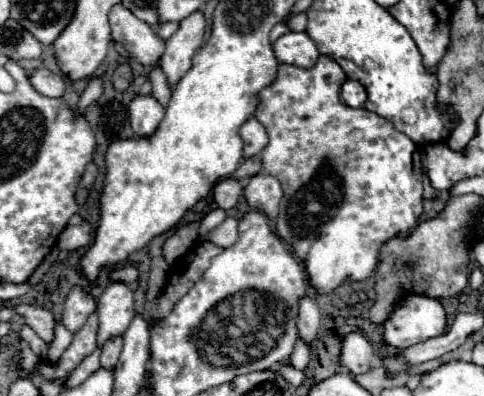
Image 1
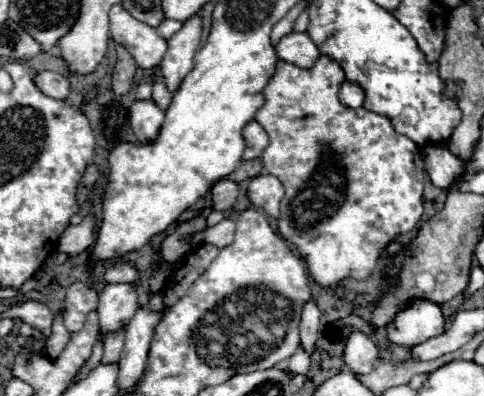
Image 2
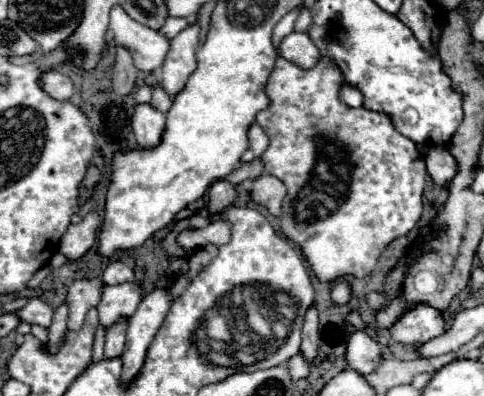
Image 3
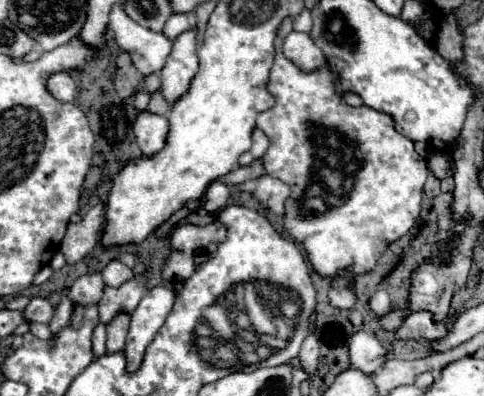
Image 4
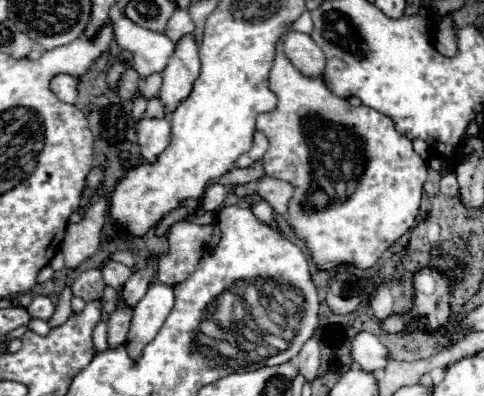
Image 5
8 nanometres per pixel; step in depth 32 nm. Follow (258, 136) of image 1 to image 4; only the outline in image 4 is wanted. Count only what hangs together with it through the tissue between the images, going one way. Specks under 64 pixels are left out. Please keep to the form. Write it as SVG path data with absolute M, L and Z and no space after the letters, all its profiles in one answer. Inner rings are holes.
M254 128L252 130L252 148L240 156L240 164L250 164L252 160L262 158L266 148L268 148L268 138L264 136L264 132L260 132L260 128Z

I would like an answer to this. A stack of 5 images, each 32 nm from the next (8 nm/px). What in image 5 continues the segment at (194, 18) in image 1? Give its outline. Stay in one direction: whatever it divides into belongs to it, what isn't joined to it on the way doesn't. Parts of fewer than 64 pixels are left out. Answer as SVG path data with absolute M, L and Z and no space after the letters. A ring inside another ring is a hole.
M184 34L176 42L176 52L168 60L168 68L162 72L160 100L166 106L166 112L172 112L192 90L192 82L200 72L198 46L192 34Z

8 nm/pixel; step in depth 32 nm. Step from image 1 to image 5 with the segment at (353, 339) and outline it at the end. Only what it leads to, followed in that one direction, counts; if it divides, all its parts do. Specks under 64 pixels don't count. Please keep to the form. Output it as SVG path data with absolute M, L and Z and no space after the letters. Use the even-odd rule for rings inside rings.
M360 332L352 340L352 360L366 372L376 372L386 366L388 350L386 346L368 332Z

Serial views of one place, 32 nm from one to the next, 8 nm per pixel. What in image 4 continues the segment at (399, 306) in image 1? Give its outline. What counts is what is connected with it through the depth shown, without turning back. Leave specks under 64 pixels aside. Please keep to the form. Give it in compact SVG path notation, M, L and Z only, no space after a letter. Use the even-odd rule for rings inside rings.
M412 312L394 330L398 340L436 340L446 334L444 322L432 320L432 312Z

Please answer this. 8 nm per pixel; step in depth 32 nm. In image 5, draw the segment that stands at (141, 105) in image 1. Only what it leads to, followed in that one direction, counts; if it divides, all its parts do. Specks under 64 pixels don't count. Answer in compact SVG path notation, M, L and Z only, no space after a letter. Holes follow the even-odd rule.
M140 118L136 122L138 146L144 160L154 162L170 142L170 124L166 118Z

